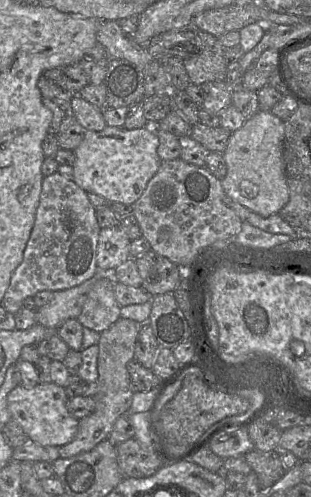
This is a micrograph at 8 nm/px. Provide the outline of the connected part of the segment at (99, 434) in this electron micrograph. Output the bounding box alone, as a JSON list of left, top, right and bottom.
[59,318,142,458]

